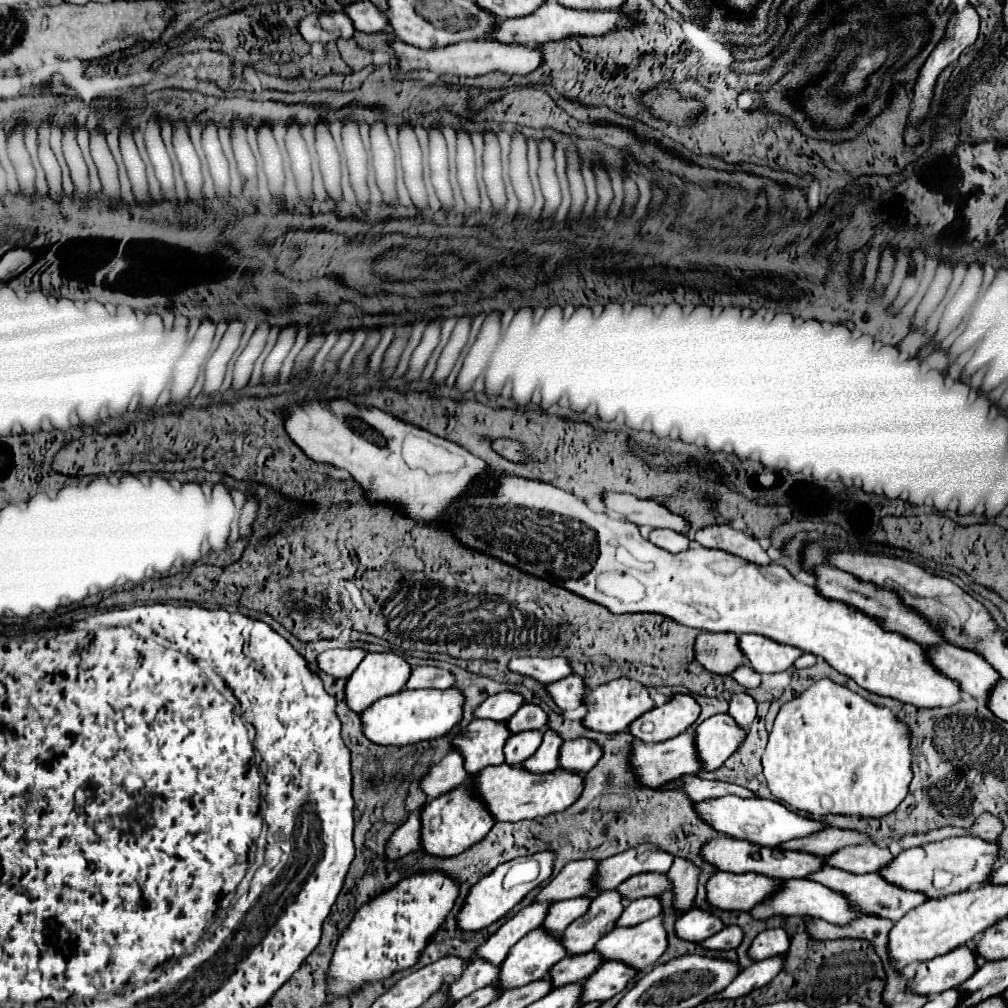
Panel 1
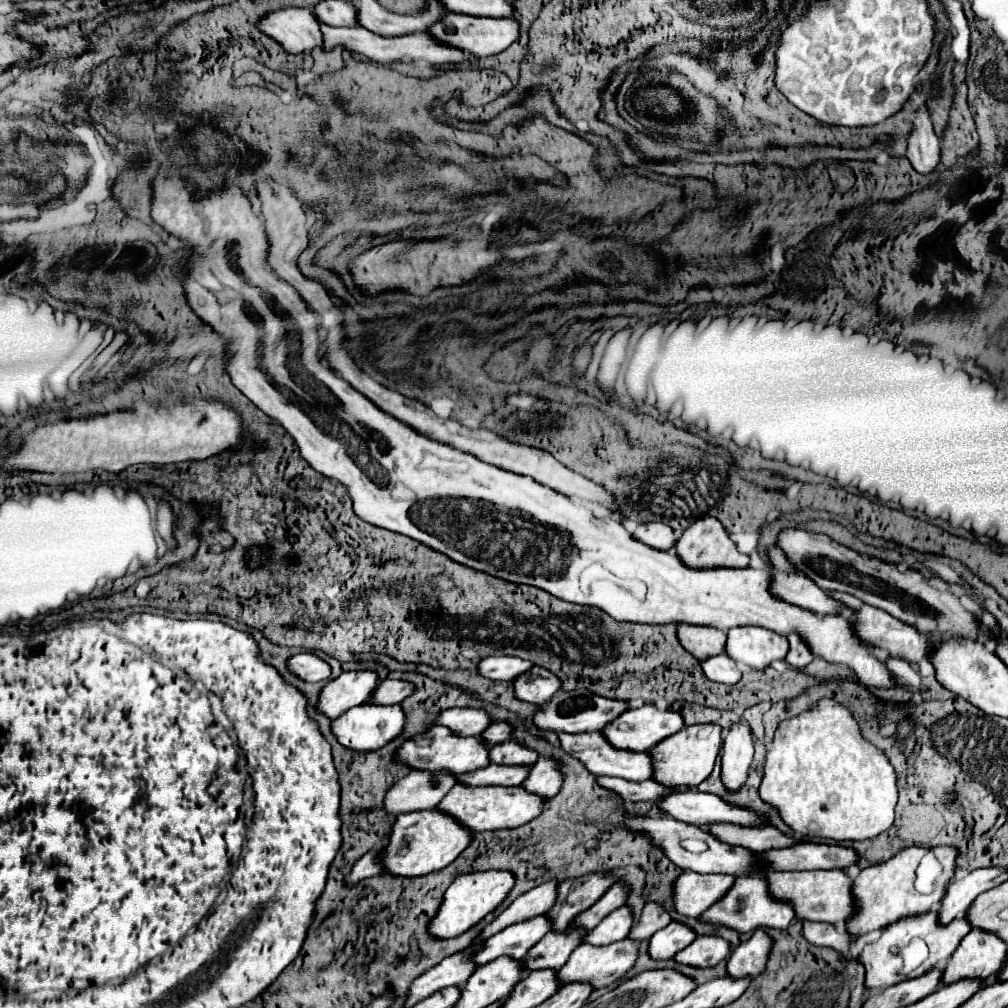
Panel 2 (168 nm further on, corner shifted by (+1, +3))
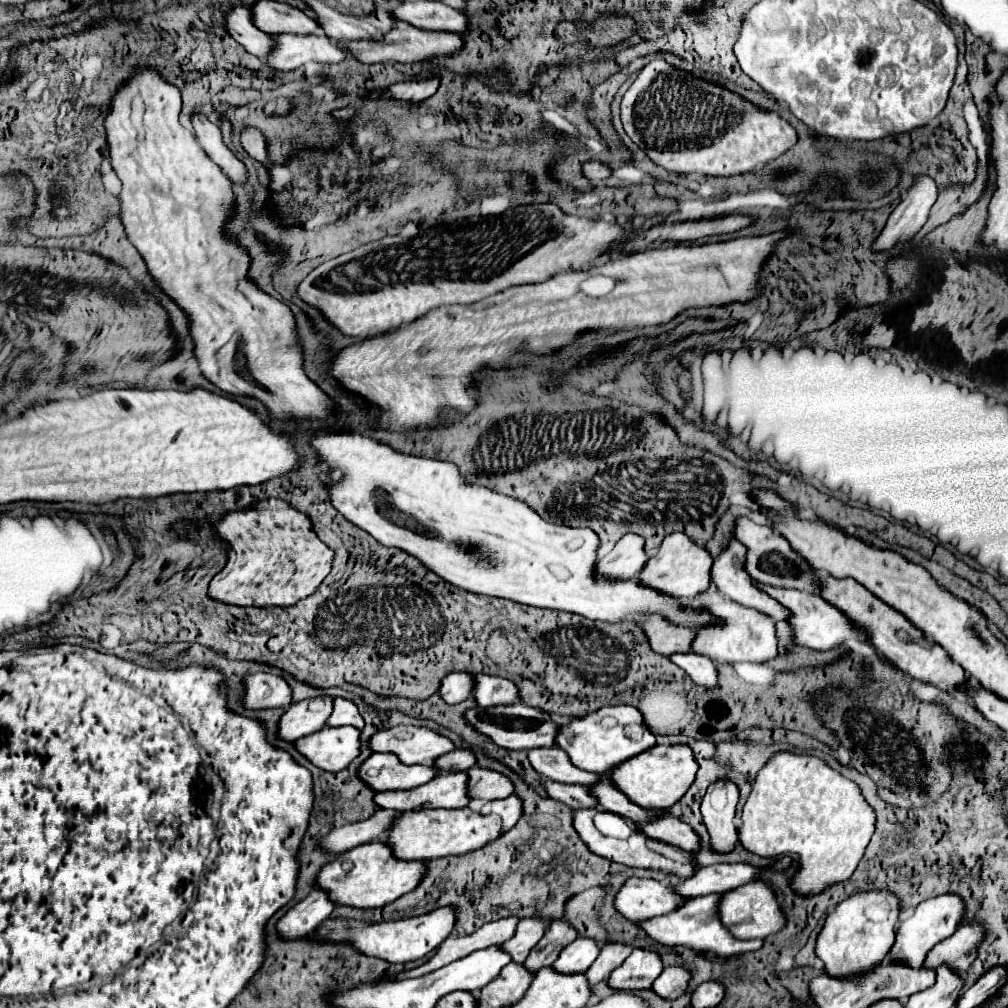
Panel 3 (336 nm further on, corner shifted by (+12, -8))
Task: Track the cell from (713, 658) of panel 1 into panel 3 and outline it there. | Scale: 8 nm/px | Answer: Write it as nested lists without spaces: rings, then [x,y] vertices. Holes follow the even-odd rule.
[[[643,616],[639,622],[645,622],[643,630],[655,652],[659,652],[663,656],[691,652],[691,644],[695,640],[693,628],[673,626],[661,616]]]

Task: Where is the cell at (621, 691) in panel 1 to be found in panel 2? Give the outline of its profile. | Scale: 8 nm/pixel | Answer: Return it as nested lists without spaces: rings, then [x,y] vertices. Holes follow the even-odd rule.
[[[576,689],[576,691],[558,691],[552,701],[548,701],[548,705],[538,707],[538,711],[534,711],[534,725],[540,731],[564,731],[564,733],[580,733],[580,731],[602,731],[602,727],[610,721],[614,721],[622,711],[628,709],[626,701],[612,701],[612,699],[604,699],[598,695],[592,695],[586,689]]]

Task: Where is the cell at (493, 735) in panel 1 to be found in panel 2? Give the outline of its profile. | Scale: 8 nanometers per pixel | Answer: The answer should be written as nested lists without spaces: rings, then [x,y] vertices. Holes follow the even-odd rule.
[[[430,727],[424,733],[412,735],[408,741],[404,741],[398,747],[394,761],[398,765],[408,765],[410,769],[418,769],[418,771],[448,769],[452,773],[466,773],[490,765],[488,747],[482,743],[480,737],[454,737],[446,727]]]

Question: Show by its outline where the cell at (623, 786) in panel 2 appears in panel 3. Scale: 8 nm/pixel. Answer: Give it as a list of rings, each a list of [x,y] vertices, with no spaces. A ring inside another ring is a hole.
[[[545,782],[545,790],[551,798],[561,800],[565,804],[569,804],[575,810],[583,810],[583,808],[599,808],[597,798],[591,794],[589,788],[585,786],[569,786],[569,784],[559,784],[559,782]]]

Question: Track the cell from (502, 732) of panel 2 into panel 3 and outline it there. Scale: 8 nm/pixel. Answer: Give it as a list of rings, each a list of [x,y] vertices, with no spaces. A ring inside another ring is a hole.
[[[457,748],[445,756],[441,756],[441,760],[435,762],[437,768],[441,770],[469,770],[471,766],[477,764],[475,752],[471,748]]]

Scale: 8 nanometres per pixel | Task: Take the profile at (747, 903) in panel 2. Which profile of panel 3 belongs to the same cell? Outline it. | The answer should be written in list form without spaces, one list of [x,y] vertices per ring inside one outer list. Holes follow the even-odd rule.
[[[721,894],[697,896],[697,898],[687,900],[687,904],[683,904],[681,910],[677,910],[669,916],[657,916],[657,920],[647,920],[647,922],[637,922],[637,924],[651,938],[655,938],[661,944],[669,944],[669,946],[685,944],[685,946],[691,946],[695,950],[715,952],[719,956],[735,956],[735,954],[741,954],[741,952],[759,950],[763,946],[763,940],[739,940],[725,928],[725,924],[721,924],[719,902],[721,902]]]

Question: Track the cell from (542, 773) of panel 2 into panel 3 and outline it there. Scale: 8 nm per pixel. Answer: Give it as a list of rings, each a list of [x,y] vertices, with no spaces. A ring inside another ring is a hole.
[[[511,794],[503,800],[489,800],[489,802],[483,804],[481,814],[499,814],[501,820],[503,820],[501,830],[507,832],[523,816],[523,800],[517,794]]]

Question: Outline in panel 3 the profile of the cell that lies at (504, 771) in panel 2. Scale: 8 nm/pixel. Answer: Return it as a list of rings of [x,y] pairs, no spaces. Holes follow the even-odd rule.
[[[441,772],[431,782],[395,792],[377,792],[377,806],[393,808],[397,812],[421,808],[463,808],[471,802],[467,772]]]

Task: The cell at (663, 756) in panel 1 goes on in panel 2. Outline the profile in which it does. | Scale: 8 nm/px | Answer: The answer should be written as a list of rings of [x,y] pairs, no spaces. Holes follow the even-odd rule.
[[[558,733],[560,745],[566,753],[576,757],[584,767],[594,775],[608,775],[608,777],[620,777],[628,781],[644,781],[652,777],[652,759],[648,753],[634,753],[634,751],[618,751],[614,749],[602,733]]]

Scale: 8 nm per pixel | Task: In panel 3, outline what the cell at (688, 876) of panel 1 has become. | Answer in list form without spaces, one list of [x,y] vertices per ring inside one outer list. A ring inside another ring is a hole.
[[[609,942],[601,948],[599,958],[593,962],[593,966],[587,970],[589,974],[589,982],[595,986],[599,980],[603,980],[605,976],[609,976],[617,966],[621,966],[621,962],[633,952],[635,948],[631,944],[623,944],[623,942]]]

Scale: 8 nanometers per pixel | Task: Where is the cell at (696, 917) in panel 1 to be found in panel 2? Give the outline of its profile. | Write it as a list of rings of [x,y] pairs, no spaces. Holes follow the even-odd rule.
[[[668,923],[664,929],[656,931],[650,937],[648,943],[648,955],[654,961],[666,961],[672,959],[678,951],[682,951],[686,945],[690,945],[696,939],[694,931],[680,923]]]

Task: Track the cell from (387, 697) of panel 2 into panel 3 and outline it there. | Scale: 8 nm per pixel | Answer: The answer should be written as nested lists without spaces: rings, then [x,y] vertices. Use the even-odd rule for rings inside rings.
[[[337,698],[333,714],[329,718],[329,726],[345,726],[345,724],[355,726],[355,728],[365,728],[365,720],[363,720],[357,704],[353,700]]]

